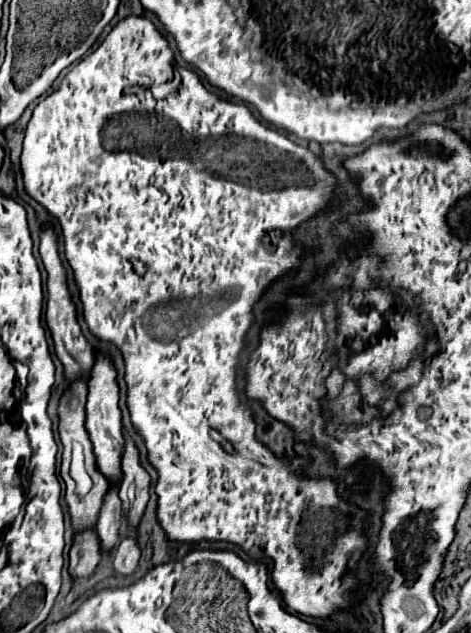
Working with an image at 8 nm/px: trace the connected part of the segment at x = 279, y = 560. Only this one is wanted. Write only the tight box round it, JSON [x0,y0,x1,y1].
[21,17,365,617]

